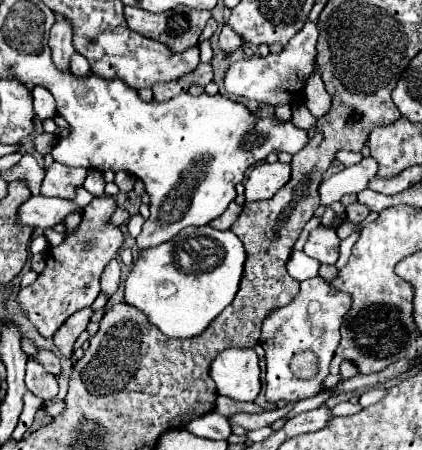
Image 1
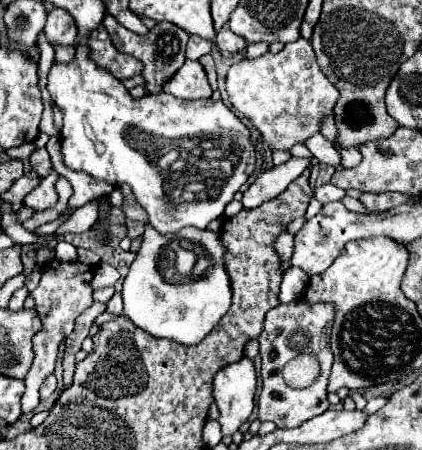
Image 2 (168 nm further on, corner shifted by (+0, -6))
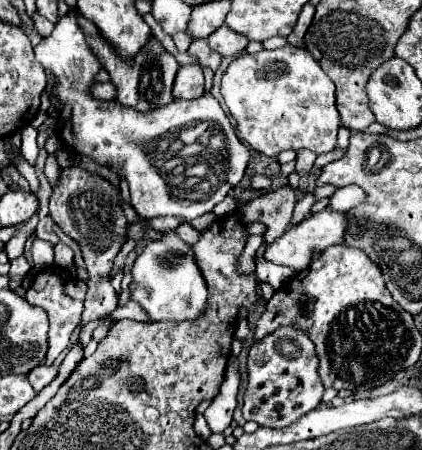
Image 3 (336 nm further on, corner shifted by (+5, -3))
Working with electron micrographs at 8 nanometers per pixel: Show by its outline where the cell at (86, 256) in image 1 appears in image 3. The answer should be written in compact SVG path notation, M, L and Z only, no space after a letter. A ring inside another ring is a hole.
M46 269L36 275L26 299L48 313L50 351L44 365L52 365L52 361L70 345L70 335L80 325L84 303L64 295L64 281L54 269Z

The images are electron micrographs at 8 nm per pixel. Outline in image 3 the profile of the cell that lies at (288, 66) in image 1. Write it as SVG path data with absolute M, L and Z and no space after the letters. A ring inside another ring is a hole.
M284 45L274 51L262 49L256 55L240 55L236 57L222 77L222 97L230 115L236 121L236 129L240 137L258 153L276 157L284 149L310 149L316 155L330 153L336 147L336 133L340 127L340 117L336 111L334 83L326 77L322 67L312 59L306 49Z

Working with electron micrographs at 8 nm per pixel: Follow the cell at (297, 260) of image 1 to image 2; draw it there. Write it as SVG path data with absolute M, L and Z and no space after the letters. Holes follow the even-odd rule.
M289 266L285 270L285 276L283 276L283 282L281 282L281 292L279 292L279 300L281 302L291 302L291 300L297 300L303 290L307 288L307 282L309 282L309 274L297 266Z

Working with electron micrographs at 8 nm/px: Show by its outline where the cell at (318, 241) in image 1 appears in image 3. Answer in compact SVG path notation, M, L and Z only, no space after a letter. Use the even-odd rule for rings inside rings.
M324 209L322 213L316 213L308 219L304 219L302 223L290 227L282 237L278 237L274 243L266 245L264 259L270 261L270 263L276 263L276 265L292 267L294 271L302 271L310 265L310 259L312 259L314 253L320 253L330 245L338 245L342 241L344 233L346 233L346 215Z

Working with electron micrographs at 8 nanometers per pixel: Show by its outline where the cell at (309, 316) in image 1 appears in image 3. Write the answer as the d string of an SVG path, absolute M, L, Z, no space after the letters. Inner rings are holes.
M280 327L270 333L262 343L254 343L248 355L248 387L244 393L242 417L254 421L262 427L280 429L304 413L316 409L322 401L322 381L318 377L318 357L314 343L310 343L306 333L300 333L292 327Z

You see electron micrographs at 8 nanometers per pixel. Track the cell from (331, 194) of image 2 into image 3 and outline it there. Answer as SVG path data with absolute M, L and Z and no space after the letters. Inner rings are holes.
M306 193L302 199L298 199L298 203L296 203L296 207L294 207L294 213L292 213L292 221L290 221L290 225L300 223L300 221L310 213L310 207L312 207L314 203L316 203L316 199L314 199L312 193Z

